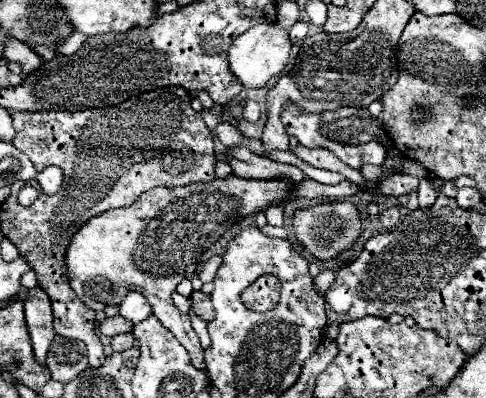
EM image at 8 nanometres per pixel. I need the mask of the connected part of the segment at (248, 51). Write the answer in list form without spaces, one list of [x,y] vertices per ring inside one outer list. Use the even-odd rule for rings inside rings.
[[[278,21],[276,23],[260,23],[234,39],[234,43],[228,51],[230,69],[240,79],[240,83],[244,87],[264,87],[288,63],[290,47],[292,47],[292,43],[290,43],[286,27],[282,27]]]

